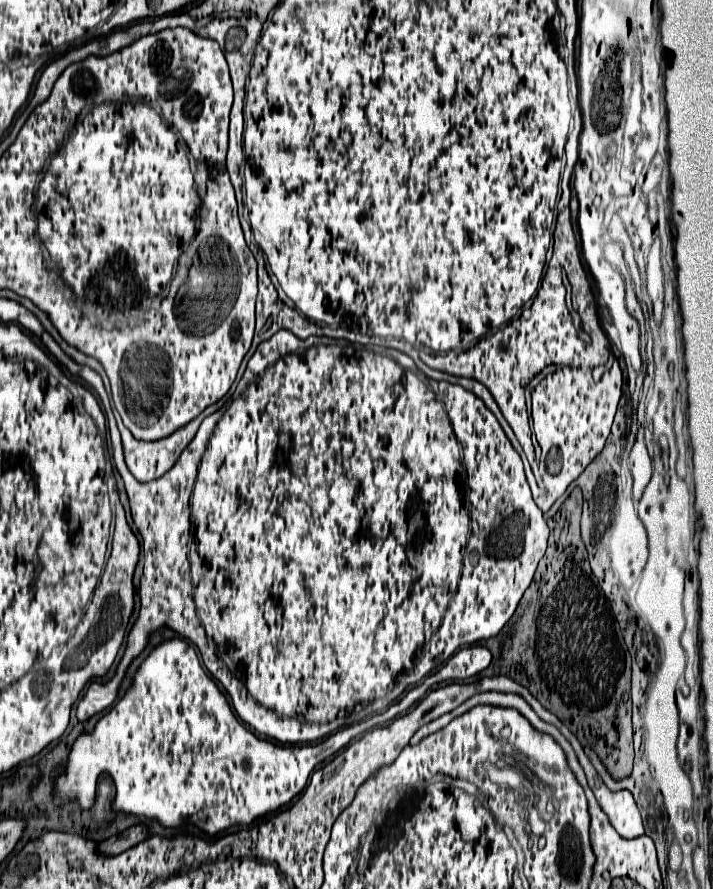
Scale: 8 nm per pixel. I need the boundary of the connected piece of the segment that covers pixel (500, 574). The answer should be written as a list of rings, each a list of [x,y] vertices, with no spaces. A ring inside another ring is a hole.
[[[281,329],[281,331],[277,331],[271,339],[263,341],[261,345],[257,347],[231,398],[220,410],[207,416],[202,421],[194,439],[185,447],[185,451],[179,455],[179,459],[175,461],[175,465],[171,467],[171,471],[167,471],[167,475],[163,475],[163,477],[159,477],[159,479],[153,479],[153,481],[147,481],[147,483],[137,481],[137,479],[131,475],[131,471],[127,469],[127,465],[125,465],[121,441],[119,441],[119,439],[113,439],[115,467],[117,467],[119,475],[121,475],[123,481],[125,481],[125,489],[127,489],[129,503],[131,503],[133,523],[137,525],[137,529],[139,529],[139,533],[141,533],[141,537],[143,537],[145,573],[143,573],[141,587],[139,587],[141,611],[139,611],[137,623],[133,625],[133,629],[131,629],[131,633],[129,633],[129,649],[125,651],[123,661],[120,661],[117,665],[115,677],[113,677],[111,681],[105,681],[105,683],[98,683],[97,681],[91,682],[87,693],[85,693],[83,699],[79,701],[79,705],[77,705],[77,719],[79,719],[79,721],[87,721],[91,715],[103,711],[105,707],[109,707],[109,705],[117,699],[119,689],[121,689],[121,681],[123,681],[123,677],[125,677],[131,661],[137,659],[137,657],[143,653],[143,649],[145,649],[147,643],[149,643],[151,633],[155,633],[155,631],[157,631],[159,627],[163,627],[163,625],[167,625],[169,629],[173,629],[175,633],[179,633],[181,637],[185,637],[185,639],[189,639],[193,645],[197,645],[197,649],[201,651],[203,661],[205,661],[205,665],[207,665],[209,671],[213,671],[213,669],[211,669],[211,643],[213,643],[217,657],[227,665],[227,669],[229,669],[231,675],[233,675],[231,681],[223,681],[223,677],[217,677],[217,681],[221,681],[223,687],[225,687],[225,691],[229,693],[231,705],[233,705],[235,713],[239,715],[239,719],[241,719],[243,723],[251,725],[251,729],[255,729],[255,731],[257,731],[256,734],[259,733],[259,736],[264,735],[264,737],[271,738],[281,744],[292,745],[319,741],[319,739],[335,733],[335,731],[341,729],[341,727],[353,725],[353,723],[365,719],[367,715],[373,715],[373,713],[379,713],[379,711],[387,709],[387,705],[391,705],[397,697],[401,697],[401,695],[407,691],[409,685],[419,683],[427,673],[431,673],[435,667],[443,665],[459,647],[463,647],[463,645],[473,645],[473,643],[477,643],[477,641],[495,637],[495,635],[503,629],[503,625],[511,619],[511,615],[513,615],[519,599],[523,597],[525,589],[527,589],[529,583],[532,582],[535,569],[537,569],[537,563],[539,563],[541,557],[545,555],[549,538],[549,527],[547,523],[545,523],[543,515],[541,515],[541,509],[539,509],[539,507],[535,505],[535,501],[531,499],[531,491],[529,491],[529,485],[527,485],[527,479],[525,479],[525,473],[523,473],[523,463],[521,463],[519,453],[513,449],[513,445],[511,445],[511,441],[507,439],[507,435],[503,433],[499,421],[497,421],[495,415],[485,407],[485,403],[483,403],[477,395],[473,395],[471,391],[463,389],[461,385],[451,385],[451,383],[447,383],[447,381],[433,381],[433,379],[425,377],[415,365],[403,363],[403,359],[399,359],[399,355],[403,355],[403,353],[397,353],[397,351],[395,351],[395,353],[389,353],[389,349],[383,349],[383,347],[363,347],[363,345],[359,345],[359,343],[333,341],[333,339],[327,339],[327,337],[309,337],[309,339],[301,341],[301,339],[295,337],[291,331]],[[465,471],[467,471],[467,497],[465,497],[465,485],[463,485]],[[429,491],[431,491],[431,501],[433,501],[433,497],[435,497],[435,503],[437,503],[435,509],[439,509],[439,511],[431,511],[431,515],[429,515],[429,505],[427,505],[427,503],[429,503]],[[201,635],[203,635],[209,643],[201,643]]]

